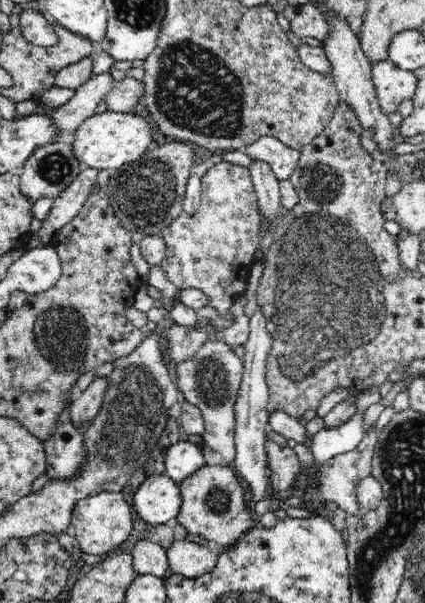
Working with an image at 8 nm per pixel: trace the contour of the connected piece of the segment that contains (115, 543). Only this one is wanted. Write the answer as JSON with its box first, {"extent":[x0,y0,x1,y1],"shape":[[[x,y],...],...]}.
{"extent":[71,491,133,556],"shape":[[[103,491],[97,496],[87,497],[80,500],[73,511],[71,524],[75,529],[75,538],[79,542],[80,548],[87,555],[108,556],[110,552],[118,552],[118,547],[127,541],[127,537],[133,531],[133,517],[131,515],[131,507],[125,501],[121,492]]]}

